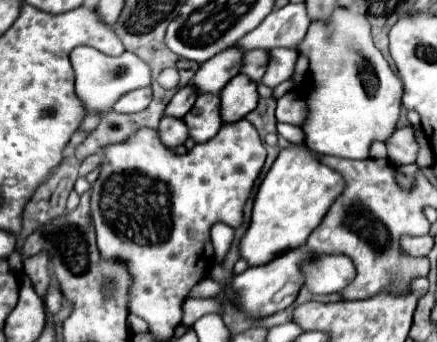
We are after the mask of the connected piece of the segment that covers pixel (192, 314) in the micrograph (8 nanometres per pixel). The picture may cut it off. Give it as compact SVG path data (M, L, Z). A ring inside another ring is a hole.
M188 298L184 302L184 326L192 326L198 318L206 314L222 314L222 304L216 298Z

